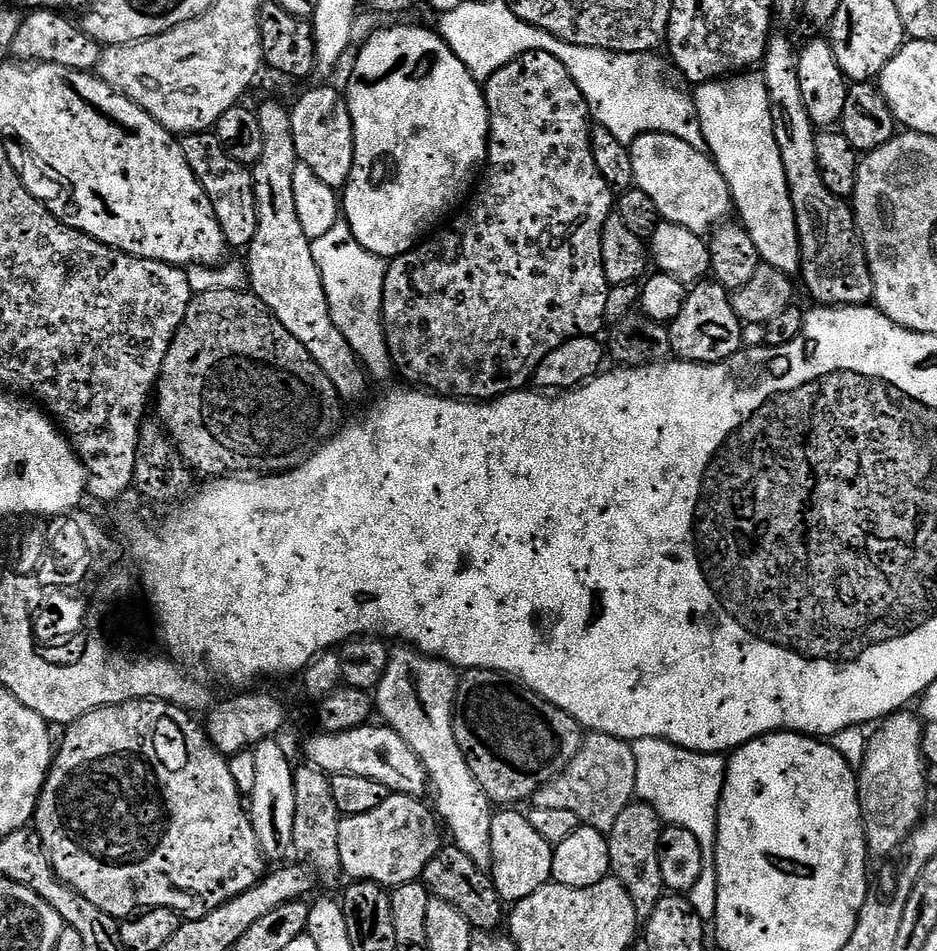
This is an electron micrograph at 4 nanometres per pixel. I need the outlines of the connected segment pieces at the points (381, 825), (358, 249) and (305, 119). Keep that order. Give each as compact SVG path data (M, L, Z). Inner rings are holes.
M389 794L386 802L378 806L378 810L370 810L370 814L343 817L338 832L338 850L343 875L352 876L348 878L353 881L368 880L389 890L397 888L399 884L419 881L424 875L426 866L440 853L442 847L441 825L438 823L437 813L429 805L428 809L424 802L423 799L415 796Z
M343 218L337 220L330 234L322 234L322 238L312 241L312 253L326 290L334 326L338 326L341 334L352 342L356 355L369 373L391 373L394 368L392 352L384 338L384 283L388 264L360 245Z
M312 88L296 105L291 105L290 111L297 161L310 166L310 170L314 170L314 174L318 174L318 178L322 178L322 182L326 182L326 186L343 190L352 173L354 150L356 149L354 146L354 126L345 93L341 89L339 92L336 88Z

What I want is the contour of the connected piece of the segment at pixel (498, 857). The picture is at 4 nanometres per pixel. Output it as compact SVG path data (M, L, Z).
M500 810L492 817L492 866L490 875L496 884L496 893L499 894L501 900L509 905L516 905L520 900L530 898L530 894L534 894L534 890L538 890L542 886L546 886L552 880L552 853L554 845L546 842L546 838L542 838L542 834L538 834L538 830L534 830L534 826L530 826L527 815L520 810Z

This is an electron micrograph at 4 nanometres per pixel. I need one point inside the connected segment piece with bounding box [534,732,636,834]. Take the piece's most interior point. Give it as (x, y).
(596, 795)

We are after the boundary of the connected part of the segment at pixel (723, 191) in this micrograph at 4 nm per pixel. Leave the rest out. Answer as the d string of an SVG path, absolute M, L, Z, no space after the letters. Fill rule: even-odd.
M661 132L639 136L630 145L630 151L635 187L649 196L661 221L704 234L727 217L724 215L728 208L730 212L728 183L707 151L690 146L682 138Z

